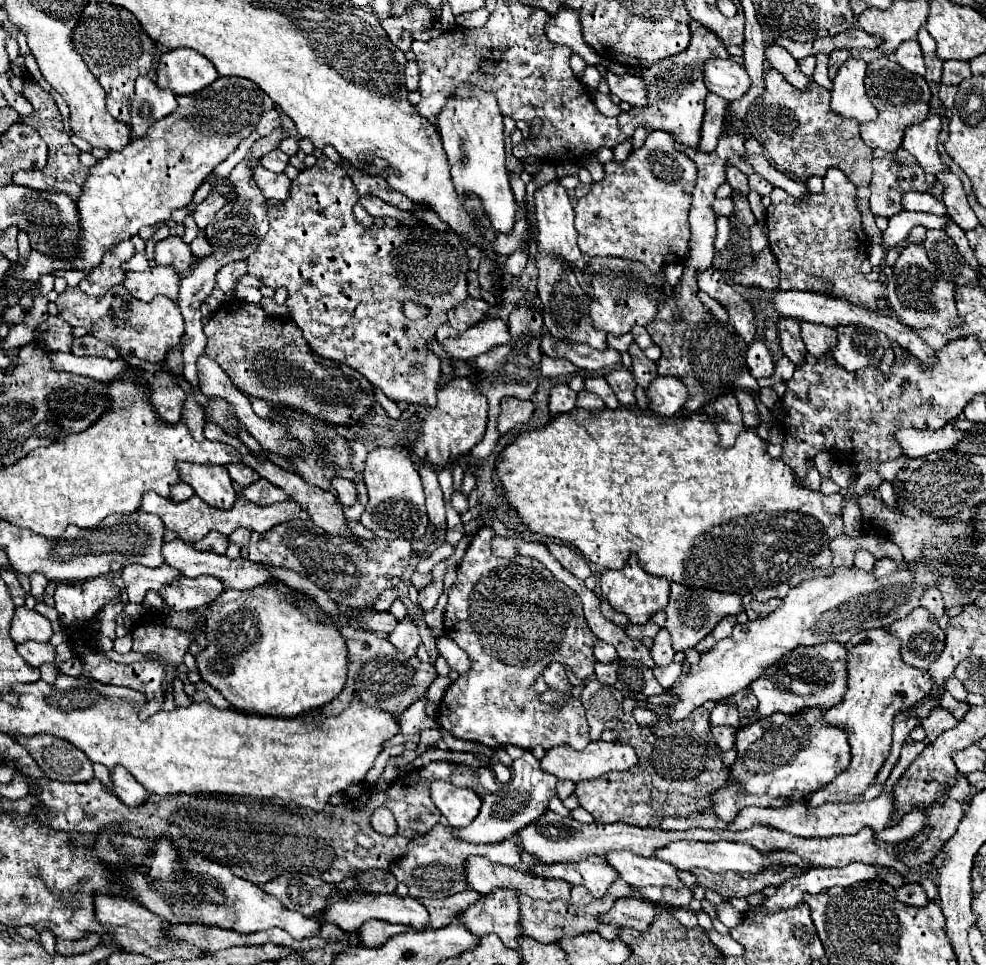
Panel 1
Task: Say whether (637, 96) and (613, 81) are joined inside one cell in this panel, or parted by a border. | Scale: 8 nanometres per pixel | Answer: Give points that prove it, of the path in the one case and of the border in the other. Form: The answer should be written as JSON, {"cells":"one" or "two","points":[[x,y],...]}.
{"cells":"one","points":[[619,91]]}

